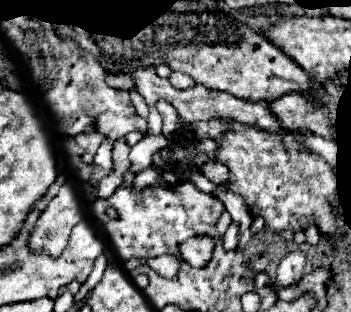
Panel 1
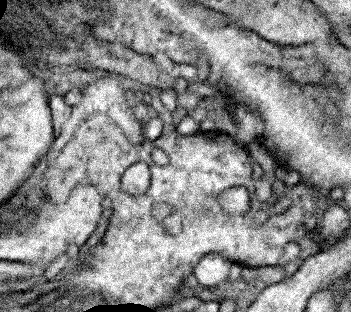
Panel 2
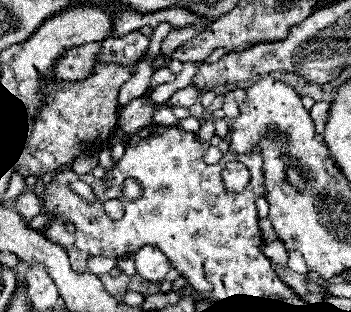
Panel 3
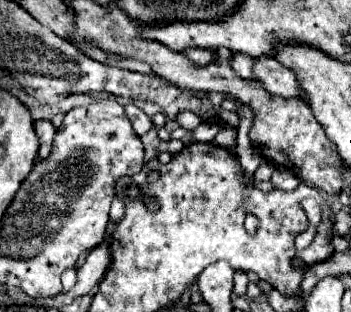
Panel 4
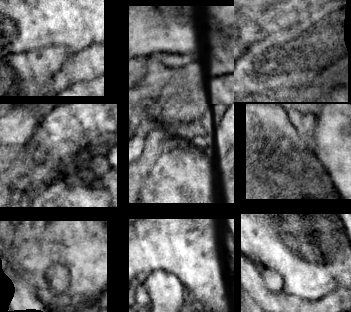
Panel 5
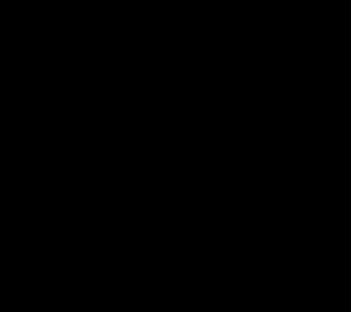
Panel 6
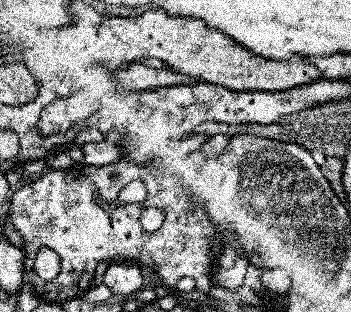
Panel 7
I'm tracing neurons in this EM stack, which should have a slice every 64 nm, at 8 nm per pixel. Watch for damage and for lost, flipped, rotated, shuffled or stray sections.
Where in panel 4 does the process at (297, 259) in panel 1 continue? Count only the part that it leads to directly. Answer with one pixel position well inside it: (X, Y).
(343, 222)

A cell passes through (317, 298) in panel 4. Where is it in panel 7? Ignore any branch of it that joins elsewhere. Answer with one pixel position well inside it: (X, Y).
(7, 262)

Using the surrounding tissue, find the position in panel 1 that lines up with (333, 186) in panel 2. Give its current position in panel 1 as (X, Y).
(296, 230)

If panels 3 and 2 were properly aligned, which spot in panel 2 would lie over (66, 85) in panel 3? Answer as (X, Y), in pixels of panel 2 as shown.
(294, 86)

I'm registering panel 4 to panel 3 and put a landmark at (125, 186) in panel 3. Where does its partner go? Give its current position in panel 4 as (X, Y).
(242, 204)

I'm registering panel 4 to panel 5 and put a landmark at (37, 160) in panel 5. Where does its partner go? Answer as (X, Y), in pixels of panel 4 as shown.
(324, 162)

